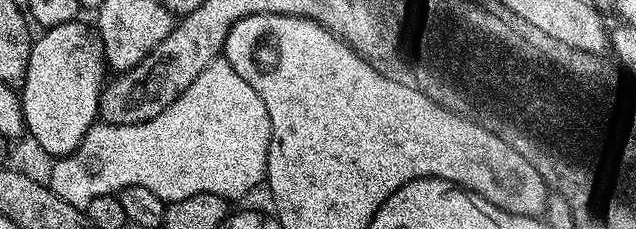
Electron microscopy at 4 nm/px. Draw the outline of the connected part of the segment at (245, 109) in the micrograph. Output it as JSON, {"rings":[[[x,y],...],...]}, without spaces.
{"rings":[[[218,58],[162,114],[137,124],[96,122],[71,155],[61,156],[53,163],[48,184],[62,202],[70,202],[70,206],[81,210],[93,198],[119,194],[130,186],[146,186],[146,190],[154,190],[168,204],[194,194],[218,194],[226,201],[235,202],[239,196],[265,183],[269,150],[270,114],[266,114],[262,98],[258,98],[254,86],[244,81],[228,60]]]}

